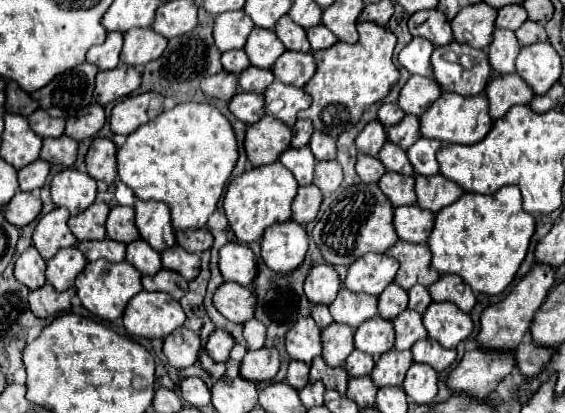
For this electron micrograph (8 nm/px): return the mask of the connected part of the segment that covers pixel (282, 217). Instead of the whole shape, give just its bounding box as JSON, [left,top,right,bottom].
[224,162,298,244]

